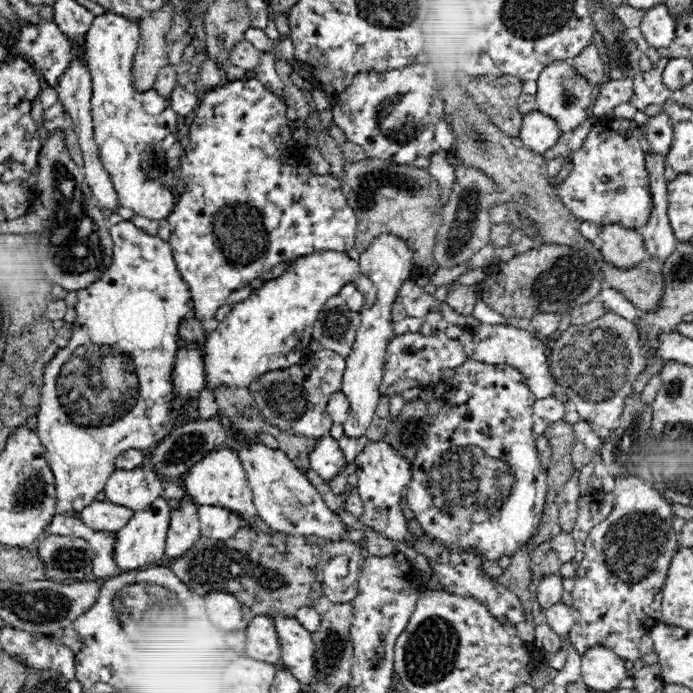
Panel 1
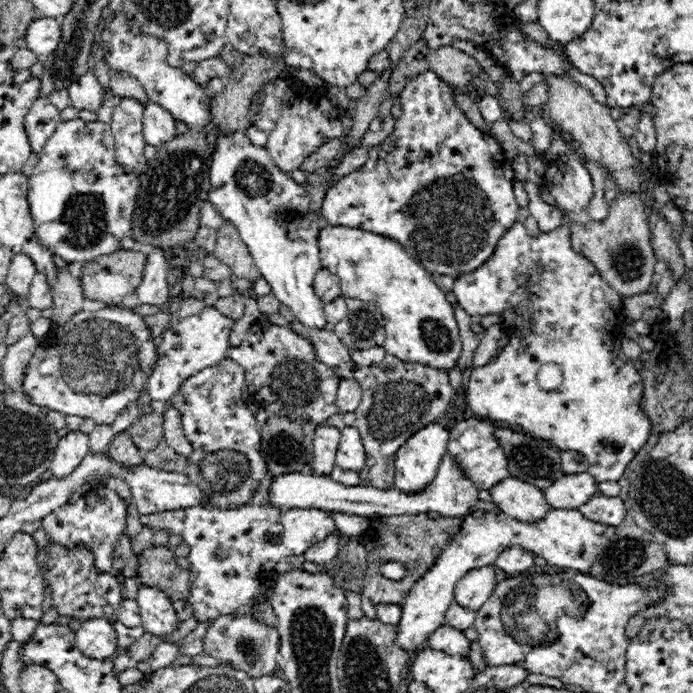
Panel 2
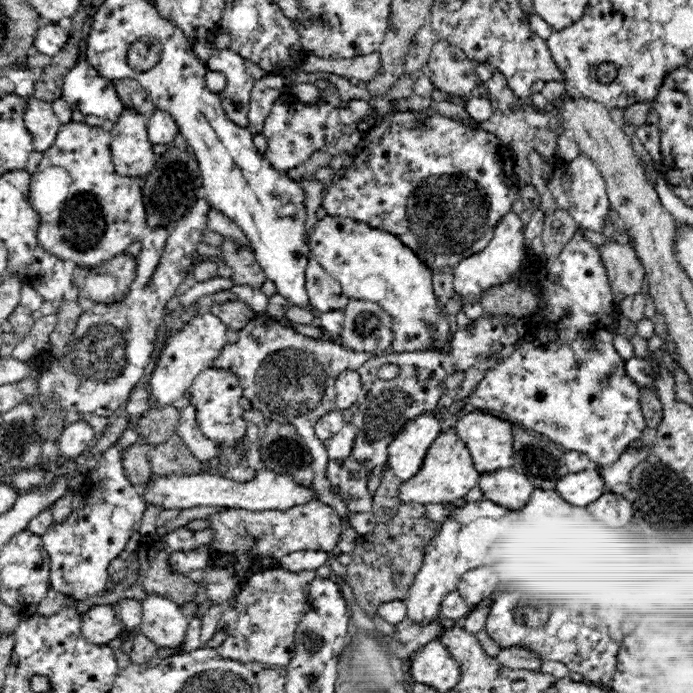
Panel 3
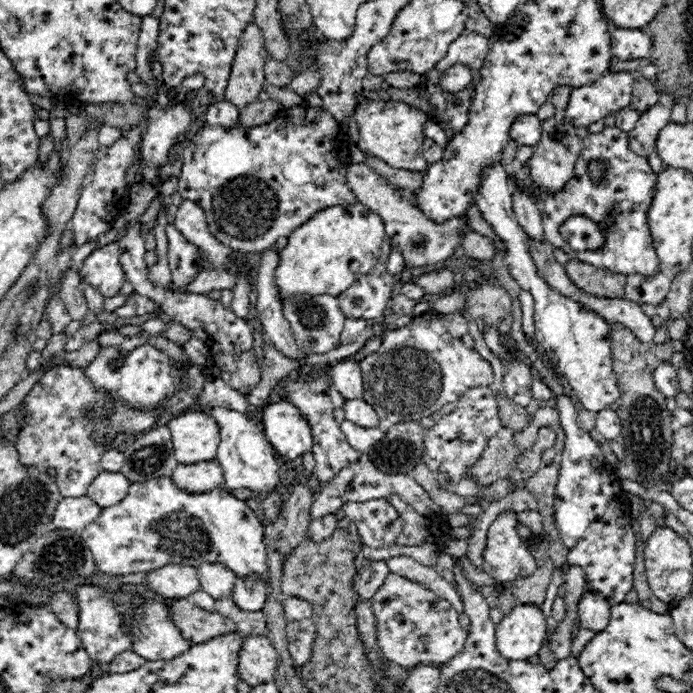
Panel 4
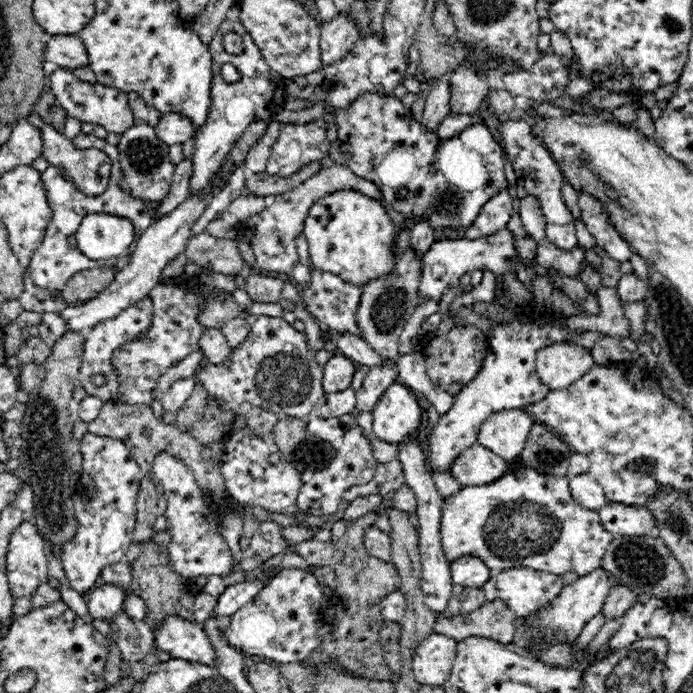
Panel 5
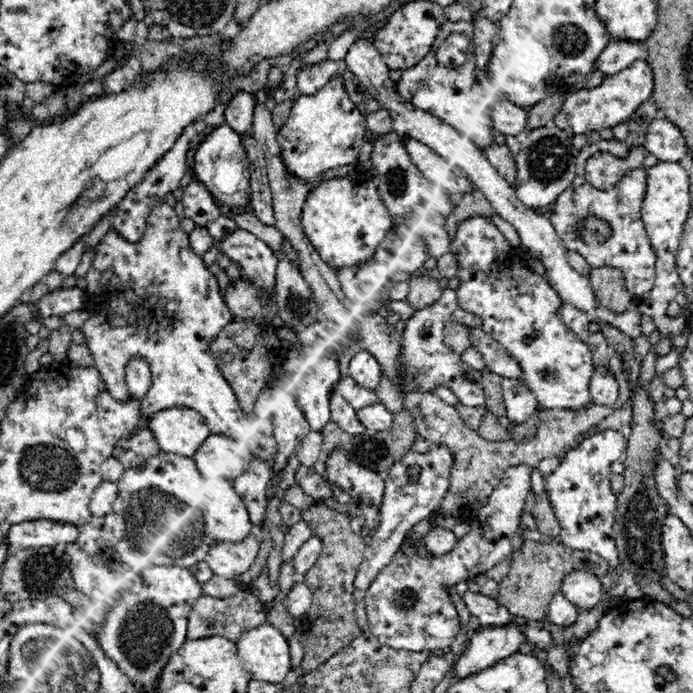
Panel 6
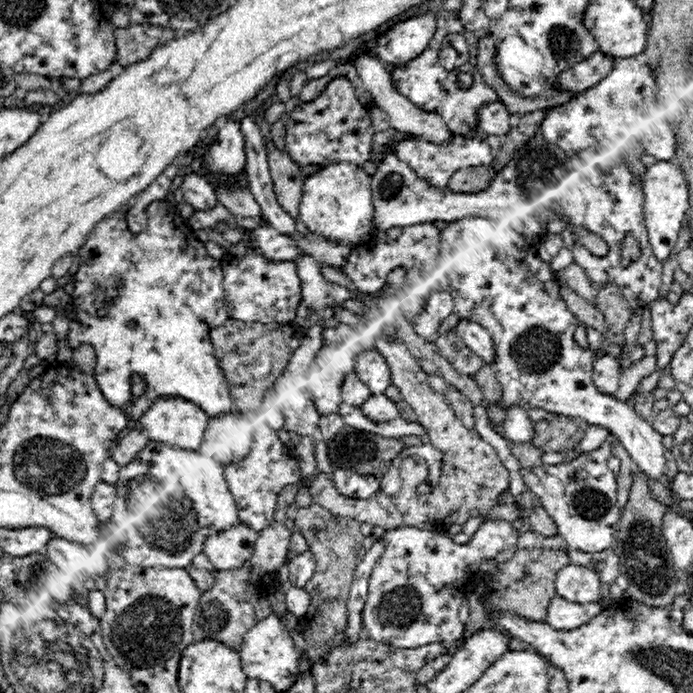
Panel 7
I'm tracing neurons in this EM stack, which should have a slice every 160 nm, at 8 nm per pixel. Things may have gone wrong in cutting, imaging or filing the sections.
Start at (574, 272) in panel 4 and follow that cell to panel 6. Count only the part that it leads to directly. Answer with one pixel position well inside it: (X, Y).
(609, 284)

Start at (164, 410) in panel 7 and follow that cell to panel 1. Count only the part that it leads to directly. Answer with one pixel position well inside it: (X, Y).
(220, 481)

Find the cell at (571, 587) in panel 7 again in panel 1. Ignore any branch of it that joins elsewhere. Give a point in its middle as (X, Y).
(603, 671)

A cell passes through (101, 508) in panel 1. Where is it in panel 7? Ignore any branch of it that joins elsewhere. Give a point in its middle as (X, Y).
(20, 543)

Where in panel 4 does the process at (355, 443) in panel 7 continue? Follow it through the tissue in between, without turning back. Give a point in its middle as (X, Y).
(404, 447)

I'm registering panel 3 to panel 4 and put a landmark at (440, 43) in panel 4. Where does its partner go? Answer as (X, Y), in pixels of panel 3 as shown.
(252, 43)

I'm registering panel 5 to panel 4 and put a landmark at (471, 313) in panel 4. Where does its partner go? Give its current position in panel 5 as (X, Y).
(221, 313)

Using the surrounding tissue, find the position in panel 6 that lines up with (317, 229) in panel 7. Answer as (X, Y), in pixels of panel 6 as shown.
(318, 229)

